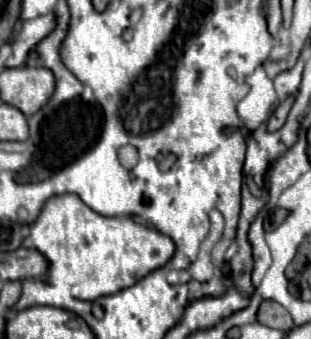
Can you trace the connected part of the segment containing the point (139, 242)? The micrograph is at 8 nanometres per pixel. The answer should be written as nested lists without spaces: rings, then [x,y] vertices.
[[[64,193],[50,197],[38,219],[30,223],[30,235],[24,239],[24,247],[36,249],[44,255],[48,261],[48,273],[46,273],[46,283],[54,289],[66,291],[72,297],[80,301],[96,301],[98,297],[118,293],[120,289],[126,289],[146,277],[150,271],[162,267],[174,253],[174,243],[170,237],[162,235],[156,229],[150,229],[146,225],[140,225],[132,221],[130,217],[104,217],[92,211],[88,205],[80,201],[78,195]]]

